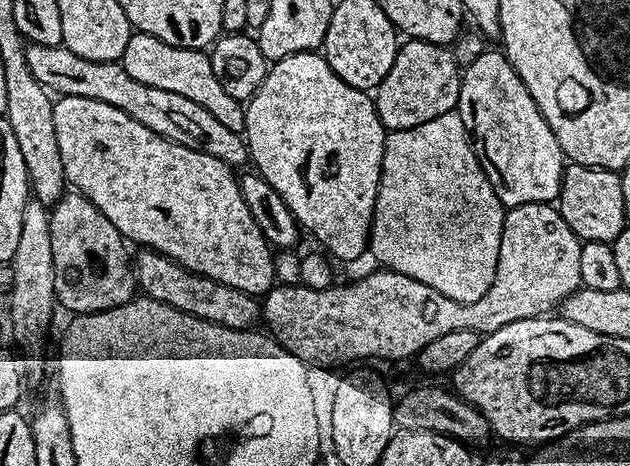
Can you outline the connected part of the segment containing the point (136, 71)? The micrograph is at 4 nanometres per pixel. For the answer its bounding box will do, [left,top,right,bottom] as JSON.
[121,31,244,131]

